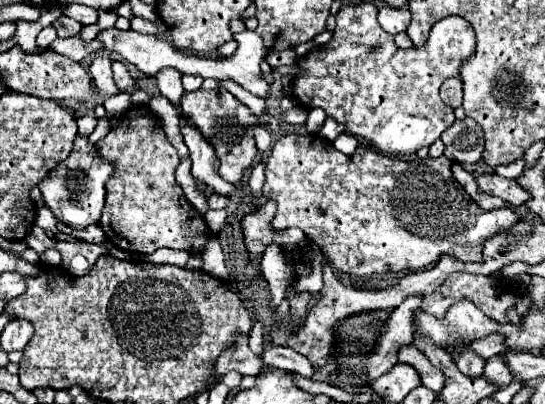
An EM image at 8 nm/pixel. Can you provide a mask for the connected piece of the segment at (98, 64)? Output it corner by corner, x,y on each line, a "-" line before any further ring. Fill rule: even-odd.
97,56
89,66
89,74
101,94
107,96
117,94
117,86
113,82
113,72
111,72
111,60
107,56

